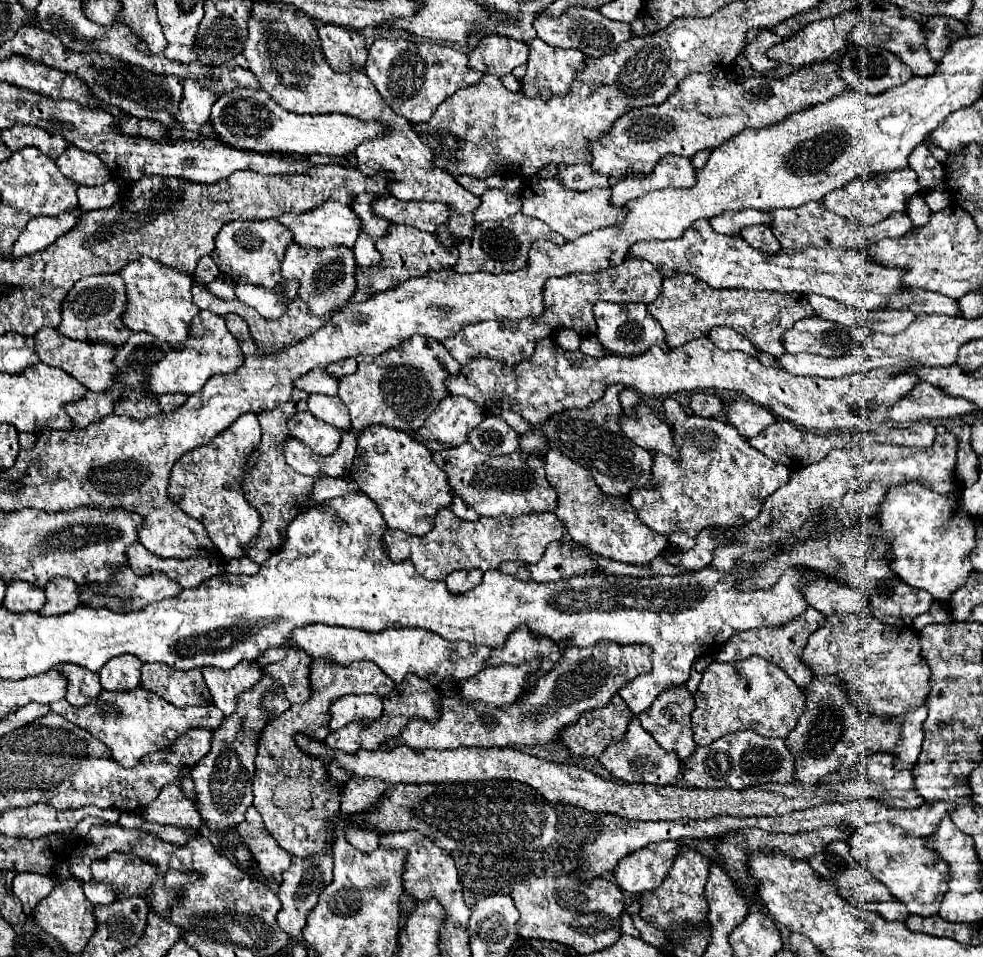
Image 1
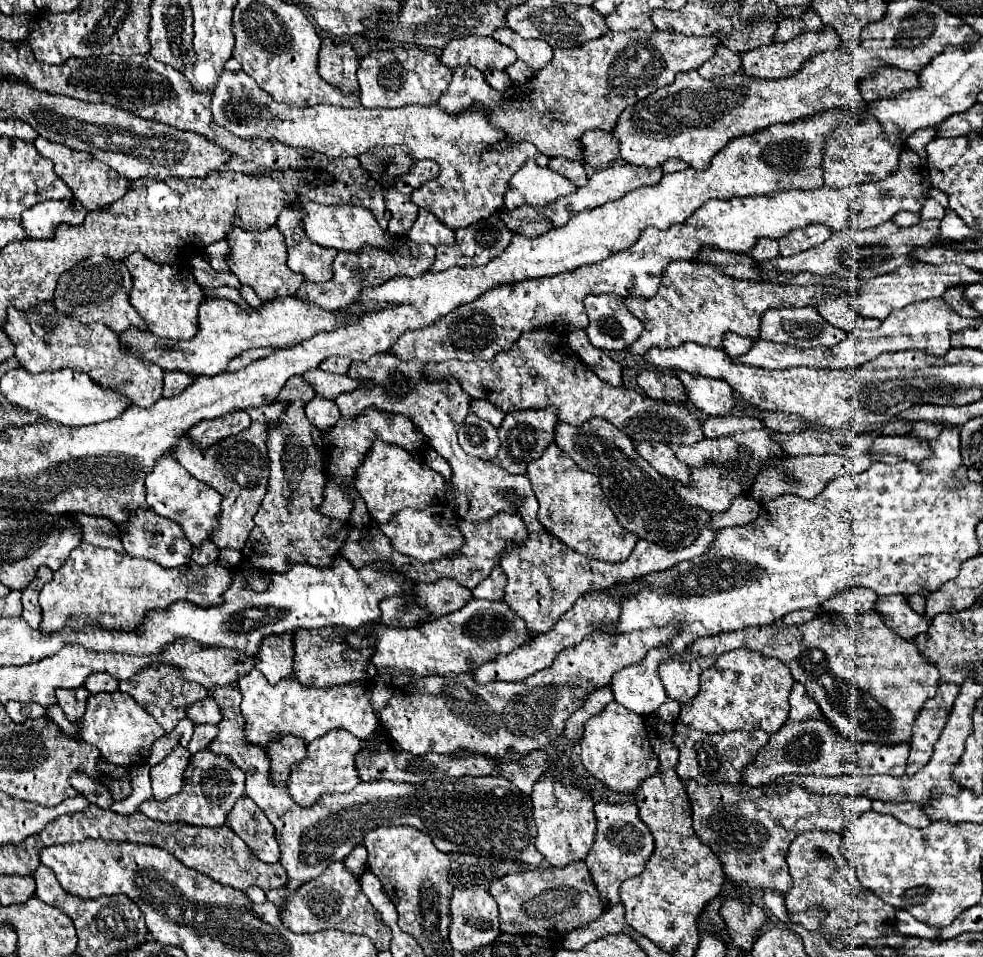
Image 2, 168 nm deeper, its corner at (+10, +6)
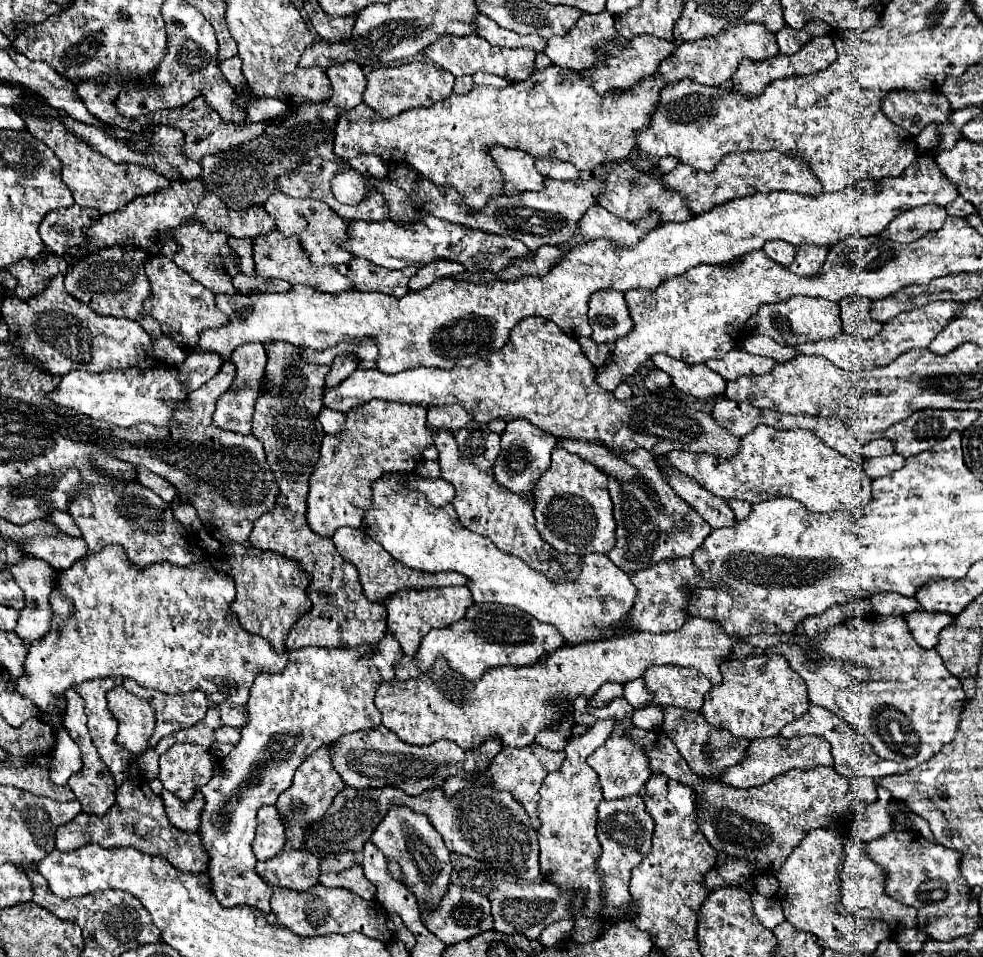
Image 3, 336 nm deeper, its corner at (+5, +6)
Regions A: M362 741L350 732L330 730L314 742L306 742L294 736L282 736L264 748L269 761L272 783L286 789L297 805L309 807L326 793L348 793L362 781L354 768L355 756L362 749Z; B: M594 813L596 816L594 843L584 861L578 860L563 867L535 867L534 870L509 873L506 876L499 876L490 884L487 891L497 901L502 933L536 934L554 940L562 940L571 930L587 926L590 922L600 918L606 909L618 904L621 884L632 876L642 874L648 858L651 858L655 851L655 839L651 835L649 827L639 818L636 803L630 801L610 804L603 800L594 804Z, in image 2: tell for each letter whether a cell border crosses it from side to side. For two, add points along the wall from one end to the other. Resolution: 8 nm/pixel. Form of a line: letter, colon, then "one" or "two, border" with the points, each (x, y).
A: two, border (307, 744), (305, 757), (290, 770), (287, 789)
B: two, border (584, 861), (595, 885), (605, 909)

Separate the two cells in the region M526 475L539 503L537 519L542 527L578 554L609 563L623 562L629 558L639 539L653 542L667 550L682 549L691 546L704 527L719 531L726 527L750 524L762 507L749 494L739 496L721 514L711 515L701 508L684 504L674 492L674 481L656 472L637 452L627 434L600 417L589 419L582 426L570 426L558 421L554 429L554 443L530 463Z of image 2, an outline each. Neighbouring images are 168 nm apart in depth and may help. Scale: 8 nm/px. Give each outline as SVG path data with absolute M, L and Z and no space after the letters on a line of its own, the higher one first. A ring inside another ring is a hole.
M593 417L582 426L570 426L558 421L554 429L554 443L582 470L597 475L620 526L636 534L639 539L653 542L667 550L691 546L704 527L719 531L726 527L750 524L761 511L762 505L749 494L739 496L721 514L711 515L701 508L684 504L674 492L674 481L656 472L637 452L632 439L604 418Z
M552 443L545 448L539 458L530 463L526 475L531 481L533 493L536 494L539 503L537 519L541 522L542 527L558 538L558 541L564 542L569 549L576 550L578 554L602 562L623 562L629 558L639 538L636 534L630 533L629 530L620 526L617 517L609 507L609 501L603 493L600 480L596 474L582 470L565 452L562 452L555 443Z

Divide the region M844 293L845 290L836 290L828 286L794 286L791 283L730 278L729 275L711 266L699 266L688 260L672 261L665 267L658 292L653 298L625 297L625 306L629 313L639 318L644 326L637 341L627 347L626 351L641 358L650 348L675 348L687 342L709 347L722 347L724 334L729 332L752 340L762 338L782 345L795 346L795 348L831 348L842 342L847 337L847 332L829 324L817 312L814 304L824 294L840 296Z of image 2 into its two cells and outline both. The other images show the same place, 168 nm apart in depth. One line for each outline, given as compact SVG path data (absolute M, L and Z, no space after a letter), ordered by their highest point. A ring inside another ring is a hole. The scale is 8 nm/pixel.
M688 260L672 261L665 267L658 292L653 298L625 297L629 313L639 318L644 326L637 341L626 351L641 358L650 348L675 348L687 342L722 347L724 334L729 332L757 340L760 319L765 311L814 306L824 294L840 296L844 293L845 290L828 286L794 286L791 283L730 278L711 266L699 266Z
M814 306L767 310L760 320L759 338L774 343L781 343L782 345L795 346L795 348L831 348L832 346L837 346L839 342L842 342L842 340L847 337L847 332L829 324L829 322L817 312Z

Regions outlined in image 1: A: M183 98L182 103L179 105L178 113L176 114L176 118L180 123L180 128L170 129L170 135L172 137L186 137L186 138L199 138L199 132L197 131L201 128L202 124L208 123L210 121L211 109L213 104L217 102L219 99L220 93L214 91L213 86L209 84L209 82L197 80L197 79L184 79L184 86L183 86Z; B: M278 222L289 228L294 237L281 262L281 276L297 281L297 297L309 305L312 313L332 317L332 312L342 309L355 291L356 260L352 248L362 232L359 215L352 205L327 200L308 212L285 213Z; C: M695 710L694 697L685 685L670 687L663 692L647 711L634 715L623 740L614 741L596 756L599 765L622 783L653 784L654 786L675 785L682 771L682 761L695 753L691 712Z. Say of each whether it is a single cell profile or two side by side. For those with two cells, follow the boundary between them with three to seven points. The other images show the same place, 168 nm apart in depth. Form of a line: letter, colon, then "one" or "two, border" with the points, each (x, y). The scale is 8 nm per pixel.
A: one
B: two, border (294, 241), (305, 247), (343, 246), (351, 249)
C: two, border (638, 715), (637, 717), (642, 727), (664, 749), (672, 751), (681, 761)

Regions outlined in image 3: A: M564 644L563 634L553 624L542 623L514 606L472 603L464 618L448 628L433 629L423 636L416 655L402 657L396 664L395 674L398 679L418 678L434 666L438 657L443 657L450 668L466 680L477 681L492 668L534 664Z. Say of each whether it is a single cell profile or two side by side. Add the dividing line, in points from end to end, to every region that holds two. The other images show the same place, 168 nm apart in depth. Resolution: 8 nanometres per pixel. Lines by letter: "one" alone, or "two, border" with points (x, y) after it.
A: one

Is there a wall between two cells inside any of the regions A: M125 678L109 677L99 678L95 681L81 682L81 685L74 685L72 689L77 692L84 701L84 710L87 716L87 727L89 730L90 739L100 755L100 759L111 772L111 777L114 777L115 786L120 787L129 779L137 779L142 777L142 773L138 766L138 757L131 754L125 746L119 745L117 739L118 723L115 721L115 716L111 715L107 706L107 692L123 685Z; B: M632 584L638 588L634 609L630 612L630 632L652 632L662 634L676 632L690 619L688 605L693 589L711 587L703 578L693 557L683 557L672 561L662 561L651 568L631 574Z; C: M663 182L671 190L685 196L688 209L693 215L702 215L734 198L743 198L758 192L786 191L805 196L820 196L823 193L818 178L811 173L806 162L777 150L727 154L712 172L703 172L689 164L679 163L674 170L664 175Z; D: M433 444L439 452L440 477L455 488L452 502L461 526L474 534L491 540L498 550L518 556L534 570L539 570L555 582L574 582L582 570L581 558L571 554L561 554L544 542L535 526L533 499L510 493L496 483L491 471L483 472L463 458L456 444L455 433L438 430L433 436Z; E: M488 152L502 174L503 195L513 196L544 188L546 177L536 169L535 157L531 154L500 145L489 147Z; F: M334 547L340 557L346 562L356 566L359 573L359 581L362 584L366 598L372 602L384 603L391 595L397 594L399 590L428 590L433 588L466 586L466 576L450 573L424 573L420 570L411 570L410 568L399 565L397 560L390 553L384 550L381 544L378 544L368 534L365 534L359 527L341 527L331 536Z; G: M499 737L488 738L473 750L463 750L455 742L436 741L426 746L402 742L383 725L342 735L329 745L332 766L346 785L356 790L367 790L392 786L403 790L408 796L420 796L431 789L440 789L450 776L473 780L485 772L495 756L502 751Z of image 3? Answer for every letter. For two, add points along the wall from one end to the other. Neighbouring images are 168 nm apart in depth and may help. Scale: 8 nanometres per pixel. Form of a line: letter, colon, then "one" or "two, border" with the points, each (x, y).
A: one
B: one
C: one
D: one
E: one
F: one
G: one

